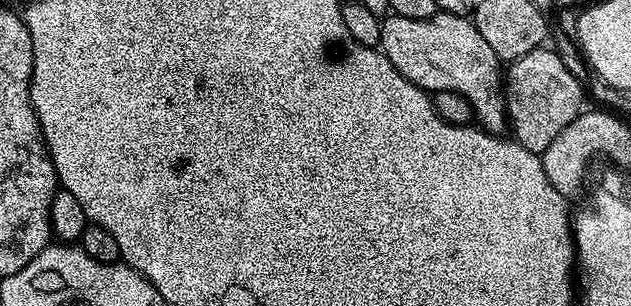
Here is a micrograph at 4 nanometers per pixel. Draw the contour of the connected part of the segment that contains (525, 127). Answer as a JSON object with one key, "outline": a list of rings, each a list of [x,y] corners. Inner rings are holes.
{"outline":[[[537,48],[512,60],[503,87],[506,116],[514,140],[537,154],[544,152],[583,109],[583,91],[578,79],[560,55],[547,48]]]}

